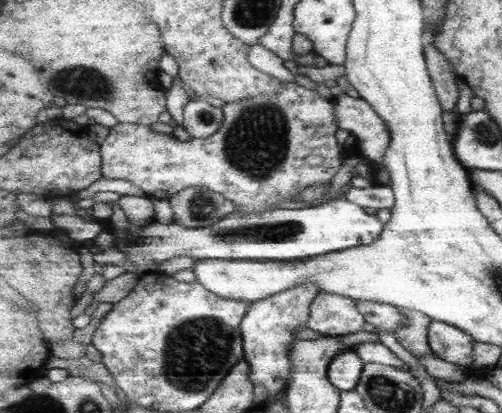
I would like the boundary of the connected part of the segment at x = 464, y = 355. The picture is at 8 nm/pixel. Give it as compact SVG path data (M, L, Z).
M432 320L429 325L429 344L434 354L451 364L463 366L469 375L476 359L475 343L476 340L469 333L451 324Z

